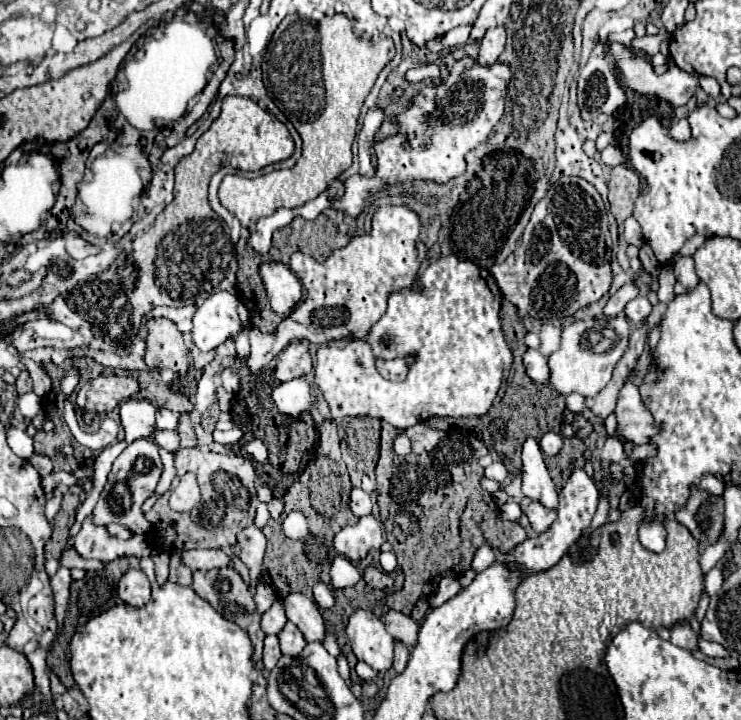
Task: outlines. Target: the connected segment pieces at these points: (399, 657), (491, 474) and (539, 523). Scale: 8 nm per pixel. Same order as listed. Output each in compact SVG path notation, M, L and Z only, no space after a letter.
M395 641L395 661L393 661L393 669L397 671L397 673L401 673L403 669L405 669L405 665L407 665L407 661L409 661L409 647L405 645L405 643L401 643L401 641Z
M493 461L489 467L484 469L484 476L487 477L487 479L497 481L497 483L503 483L503 481L507 479L507 469L505 469L503 462Z
M531 501L525 515L529 517L529 523L537 533L545 531L545 527L551 527L551 523L557 519L557 511L543 507L539 501Z

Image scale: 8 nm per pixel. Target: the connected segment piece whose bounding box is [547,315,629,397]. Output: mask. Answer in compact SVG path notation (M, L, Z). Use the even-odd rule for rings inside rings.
M617 315L617 317L613 317L611 321L591 321L591 319L587 319L587 321L585 321L585 319L583 319L583 321L573 321L571 325L563 327L563 331L561 331L561 347L547 357L549 369L551 369L549 385L551 385L553 391L557 391L559 395L579 393L579 395L583 395L583 397L595 397L595 395L609 383L611 373L613 373L613 367L617 365L617 361L621 359L621 355L623 355L625 349L627 349L627 341L629 341L629 323L627 323L625 315ZM605 325L611 325L611 327L613 327L613 331L617 333L617 343L615 343L609 351L605 351L605 353L601 353L601 355L585 349L583 343L581 343L585 331L591 329L591 327L603 329Z

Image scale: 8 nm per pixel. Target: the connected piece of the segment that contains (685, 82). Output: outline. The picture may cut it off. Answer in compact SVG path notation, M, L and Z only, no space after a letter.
M611 43L609 55L623 71L625 85L641 95L659 97L671 105L685 105L697 89L695 75L681 71L679 67L671 67L663 75L655 75L653 67L645 59L637 59L625 45Z

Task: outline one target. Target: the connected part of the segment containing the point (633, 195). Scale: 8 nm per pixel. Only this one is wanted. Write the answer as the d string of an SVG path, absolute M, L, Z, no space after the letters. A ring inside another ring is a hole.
M625 165L613 167L611 179L609 179L609 205L611 205L611 213L615 215L615 219L619 223L617 259L625 271L631 271L631 267L629 267L629 259L625 255L627 243L623 239L623 221L633 213L633 205L635 205L635 199L639 197L639 189L641 189L639 175L633 169L629 169Z

